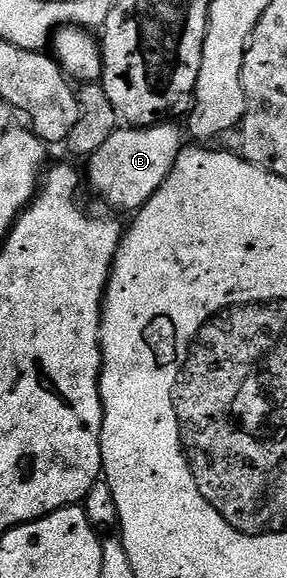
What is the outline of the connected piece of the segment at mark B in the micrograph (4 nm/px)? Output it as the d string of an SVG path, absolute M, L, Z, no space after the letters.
M160 121L151 127L116 129L113 137L109 137L109 141L105 141L105 145L101 145L101 149L86 160L86 186L88 183L109 206L116 207L111 209L128 213L138 211L169 177L185 140L179 136L178 129L167 122L171 121Z

